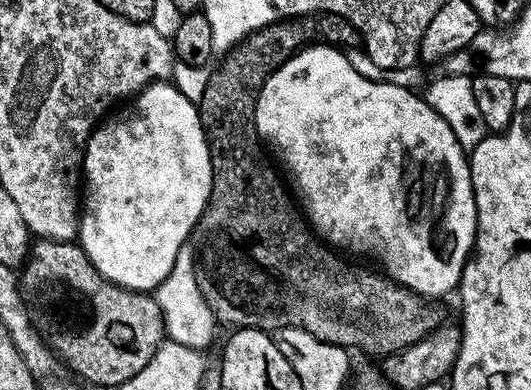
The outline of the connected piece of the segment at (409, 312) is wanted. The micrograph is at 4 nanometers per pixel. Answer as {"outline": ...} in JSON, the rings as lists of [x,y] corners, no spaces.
{"outline":[[[213,67],[198,103],[212,163],[212,189],[208,205],[204,207],[190,237],[202,298],[206,298],[217,321],[221,325],[229,324],[232,330],[259,328],[261,332],[272,334],[278,328],[297,328],[314,334],[314,338],[319,340],[339,344],[349,350],[357,348],[377,358],[414,346],[442,323],[439,310],[432,305],[435,303],[384,274],[375,276],[371,270],[363,270],[353,277],[351,272],[340,268],[340,264],[336,264],[324,248],[316,248],[316,244],[308,240],[308,232],[300,228],[296,212],[288,208],[283,179],[260,153],[262,141],[256,132],[256,100],[260,94],[252,92],[257,90],[256,86],[263,86],[268,78],[262,78],[262,72],[256,76],[256,72],[258,70],[220,72]]]}

